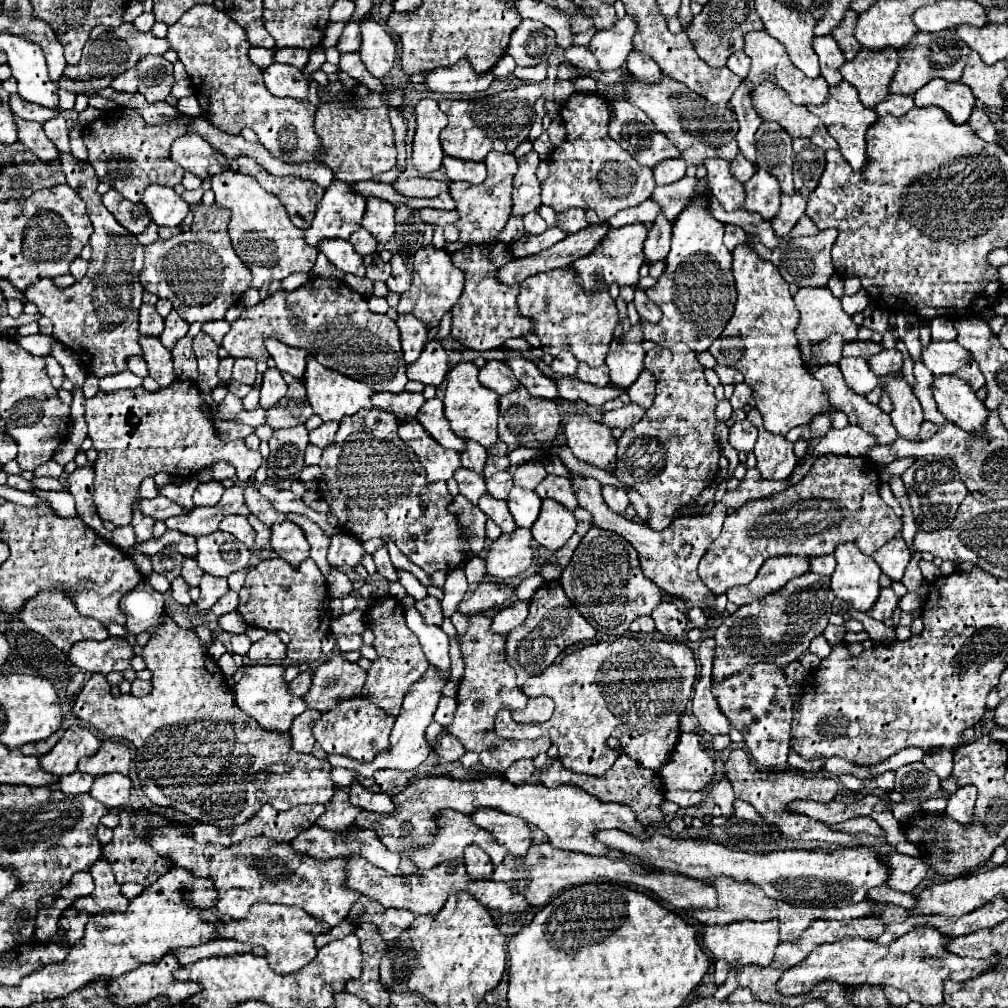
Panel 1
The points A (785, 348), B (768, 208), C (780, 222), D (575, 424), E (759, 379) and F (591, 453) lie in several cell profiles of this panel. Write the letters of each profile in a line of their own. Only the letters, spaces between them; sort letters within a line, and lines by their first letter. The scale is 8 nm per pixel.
A E
B
C
D F

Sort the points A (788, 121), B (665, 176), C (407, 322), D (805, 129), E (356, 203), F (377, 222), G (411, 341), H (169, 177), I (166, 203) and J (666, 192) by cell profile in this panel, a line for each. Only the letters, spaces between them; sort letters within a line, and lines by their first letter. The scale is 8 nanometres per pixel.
A D
B
C G
E
F
H
I
J

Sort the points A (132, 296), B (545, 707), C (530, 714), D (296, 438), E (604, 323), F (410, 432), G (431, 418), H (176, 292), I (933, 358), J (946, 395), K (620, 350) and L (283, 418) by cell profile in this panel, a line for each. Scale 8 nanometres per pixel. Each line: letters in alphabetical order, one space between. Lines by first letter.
A
B C
D
E
F
G
H
I
J
K
L

